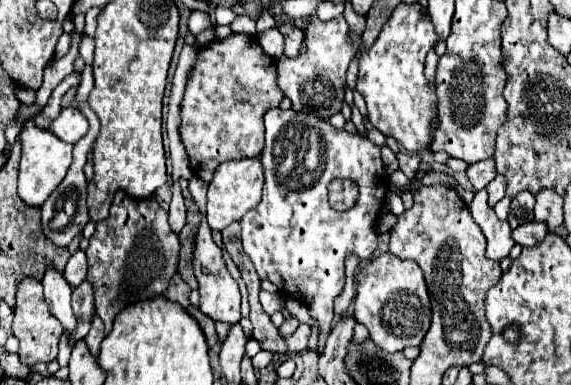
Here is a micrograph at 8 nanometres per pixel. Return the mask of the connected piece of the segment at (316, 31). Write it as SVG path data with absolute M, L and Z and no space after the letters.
M316 16L308 20L304 30L304 46L298 58L282 56L276 60L278 66L278 86L292 100L294 110L306 110L308 114L318 114L320 118L330 118L332 114L340 112L344 100L344 82L346 82L346 68L348 62L354 58L360 46L358 40L348 38L348 24L344 16L338 16L330 22L320 22Z

